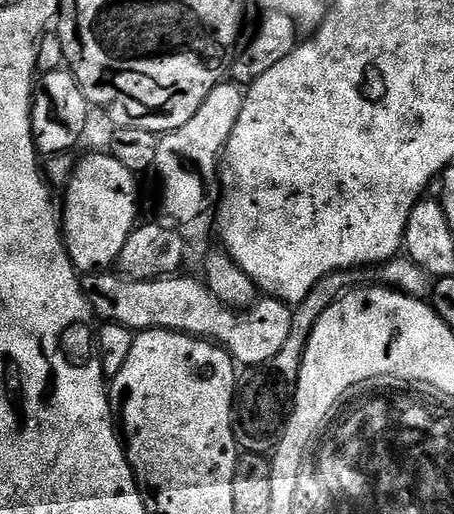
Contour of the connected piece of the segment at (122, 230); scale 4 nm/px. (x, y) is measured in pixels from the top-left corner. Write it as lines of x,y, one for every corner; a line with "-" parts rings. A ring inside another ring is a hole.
109,151
90,152
79,159
71,176
71,182
64,189
64,211
62,213
62,235
66,237
68,250
75,268
89,274
106,270
117,261
124,242
134,233
139,223
138,217
138,180
139,177
124,166
124,162
111,156

